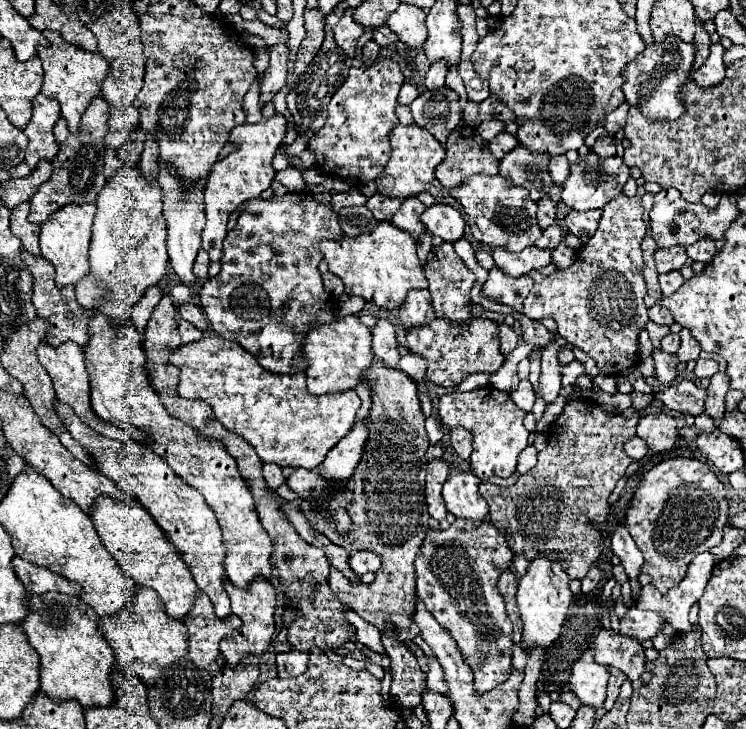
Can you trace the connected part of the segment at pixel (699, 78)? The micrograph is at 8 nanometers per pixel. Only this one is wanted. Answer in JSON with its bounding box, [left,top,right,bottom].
[692,43,724,89]

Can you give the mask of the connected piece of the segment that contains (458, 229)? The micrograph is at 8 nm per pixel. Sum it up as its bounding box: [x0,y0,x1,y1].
[420,203,466,243]

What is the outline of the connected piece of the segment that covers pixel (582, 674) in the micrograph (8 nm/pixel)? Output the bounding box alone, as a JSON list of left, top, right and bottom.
[570,651,608,709]

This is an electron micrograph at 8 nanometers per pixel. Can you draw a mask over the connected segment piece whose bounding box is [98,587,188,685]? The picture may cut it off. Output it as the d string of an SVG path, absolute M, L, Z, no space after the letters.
M138 587L134 597L120 613L112 617L98 617L98 625L108 645L112 647L118 665L132 669L146 685L160 677L160 669L164 669L164 665L170 665L178 657L186 655L188 631L184 629L184 623L172 619L166 613L158 593L150 587Z

